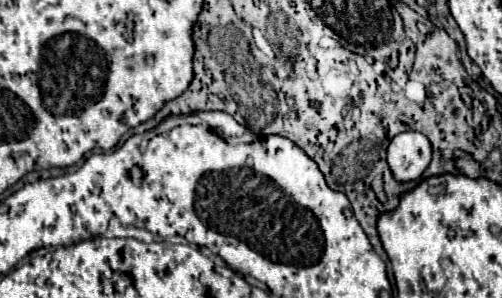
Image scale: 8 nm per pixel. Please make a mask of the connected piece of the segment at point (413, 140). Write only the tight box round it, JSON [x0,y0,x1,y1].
[388,131,432,181]

